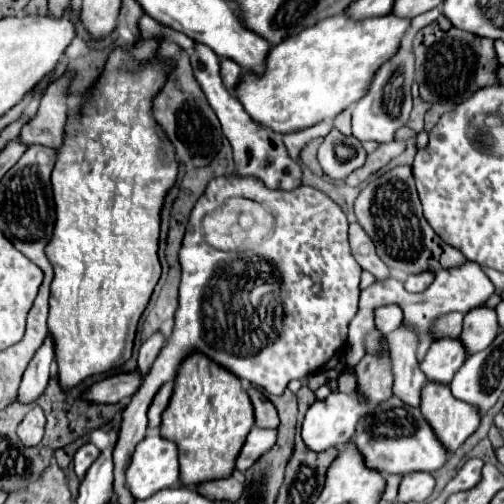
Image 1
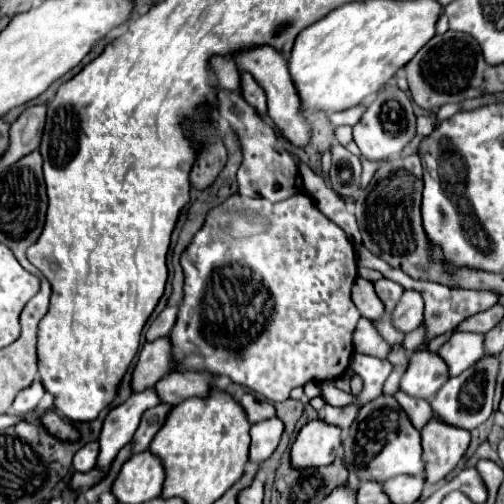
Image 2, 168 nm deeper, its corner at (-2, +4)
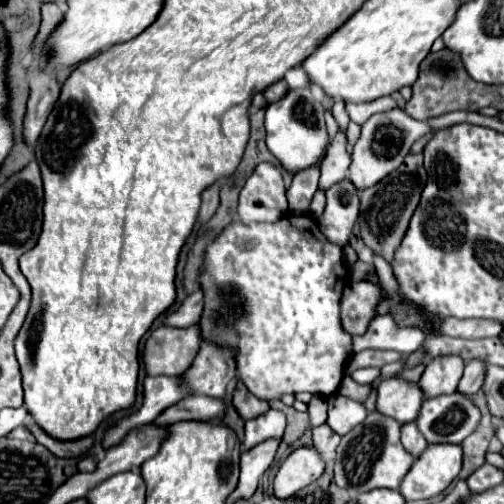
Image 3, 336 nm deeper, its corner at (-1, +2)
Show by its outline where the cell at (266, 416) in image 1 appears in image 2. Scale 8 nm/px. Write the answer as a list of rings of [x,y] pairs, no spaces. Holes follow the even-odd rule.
[[[251,392],[245,394],[239,402],[241,402],[241,406],[245,408],[245,412],[247,412],[247,416],[249,416],[249,422],[253,422],[253,424],[255,424],[255,422],[269,420],[269,418],[275,416],[275,406],[273,406],[271,402],[267,402],[267,400],[251,394]]]

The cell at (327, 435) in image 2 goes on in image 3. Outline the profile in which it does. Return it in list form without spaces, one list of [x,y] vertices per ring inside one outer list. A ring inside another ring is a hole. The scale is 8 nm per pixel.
[[[298,448],[278,468],[272,486],[274,496],[280,500],[288,500],[298,490],[318,480],[322,472],[324,472],[324,460],[312,448]]]

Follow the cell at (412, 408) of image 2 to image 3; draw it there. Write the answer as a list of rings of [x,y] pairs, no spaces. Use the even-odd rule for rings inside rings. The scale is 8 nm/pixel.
[[[416,422],[402,426],[402,442],[404,442],[404,448],[414,456],[414,460],[428,448],[424,438],[420,438],[420,434],[416,430]]]

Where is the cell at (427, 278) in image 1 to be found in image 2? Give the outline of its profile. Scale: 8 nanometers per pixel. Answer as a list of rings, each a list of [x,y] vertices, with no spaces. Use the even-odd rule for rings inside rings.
[[[405,290],[393,312],[393,320],[403,332],[415,330],[423,320],[423,296],[417,290]]]

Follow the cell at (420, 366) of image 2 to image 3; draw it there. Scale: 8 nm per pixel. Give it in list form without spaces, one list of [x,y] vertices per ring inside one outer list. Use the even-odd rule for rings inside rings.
[[[386,380],[376,388],[376,412],[394,418],[398,424],[412,422],[422,406],[422,394],[418,384],[406,380]]]

